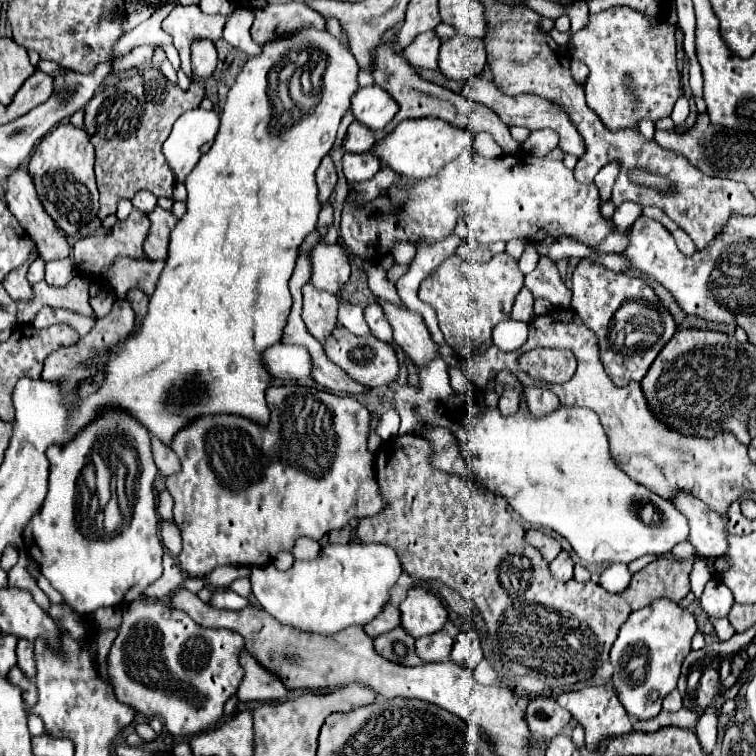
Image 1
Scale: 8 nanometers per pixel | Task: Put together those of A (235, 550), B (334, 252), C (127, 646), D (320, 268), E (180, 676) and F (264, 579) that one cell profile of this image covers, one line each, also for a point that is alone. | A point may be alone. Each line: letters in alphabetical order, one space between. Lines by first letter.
A
B D
C E
F

